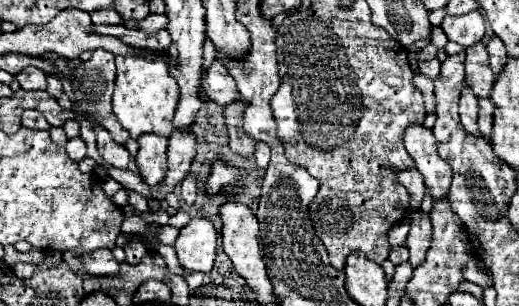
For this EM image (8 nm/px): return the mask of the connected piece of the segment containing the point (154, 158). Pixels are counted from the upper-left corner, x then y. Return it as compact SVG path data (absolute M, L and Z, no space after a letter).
M155 134L139 136L139 174L149 186L157 186L167 174L167 138Z

